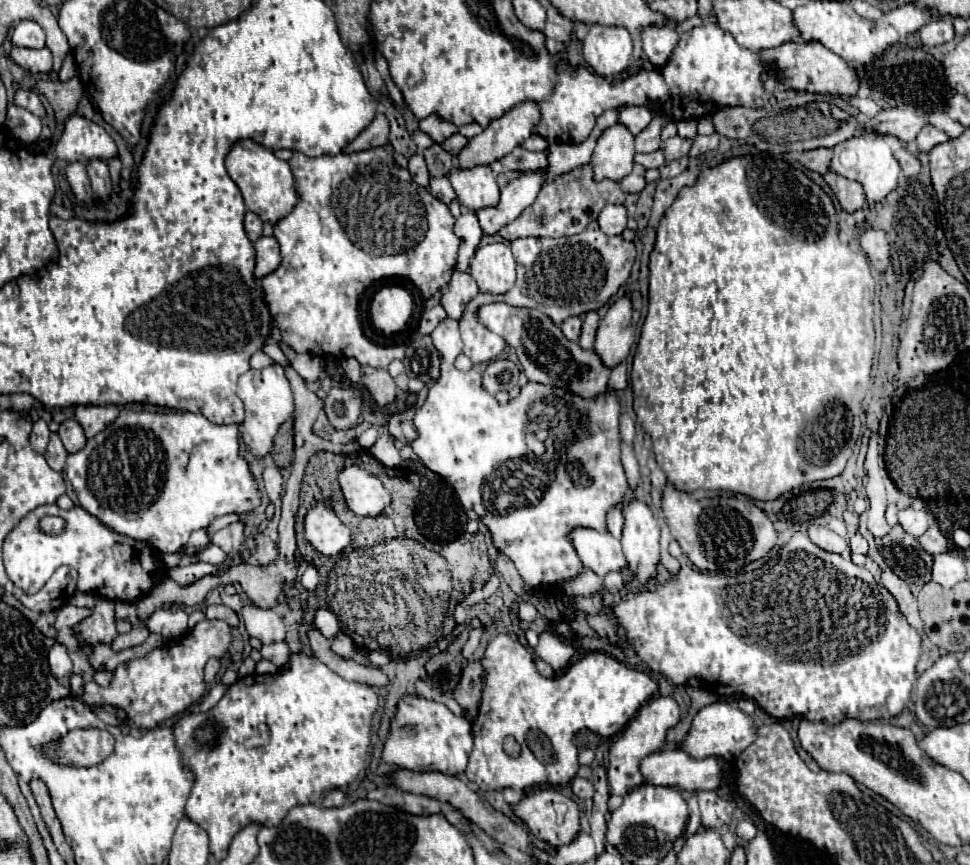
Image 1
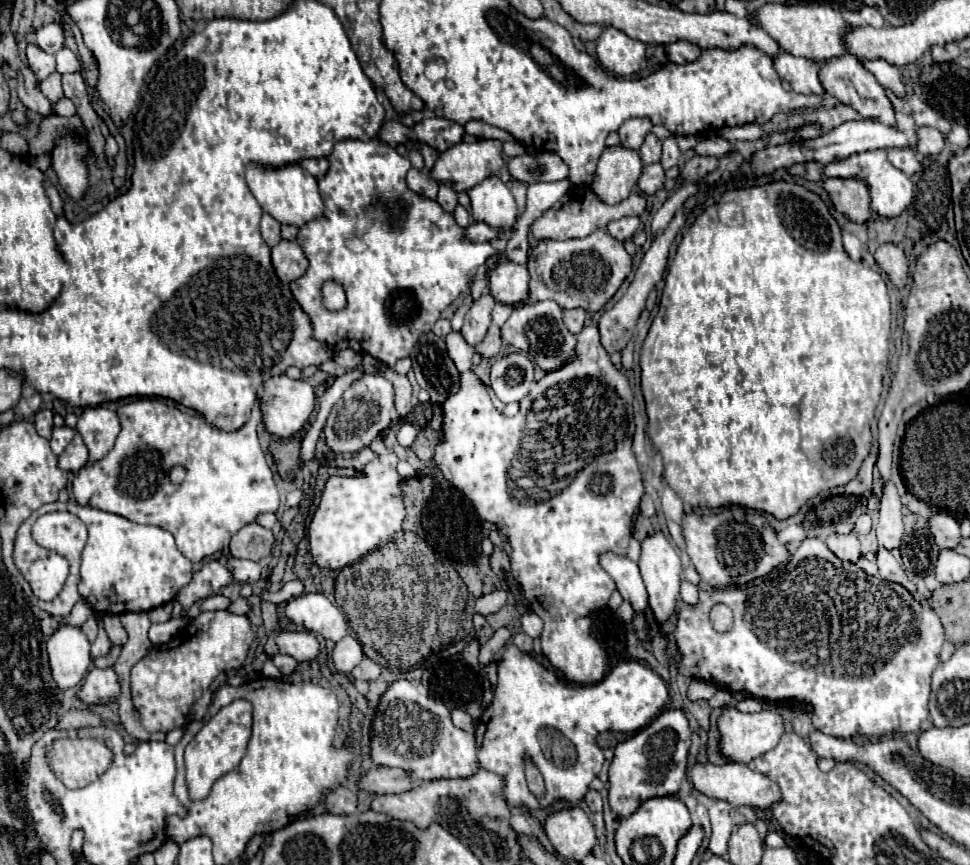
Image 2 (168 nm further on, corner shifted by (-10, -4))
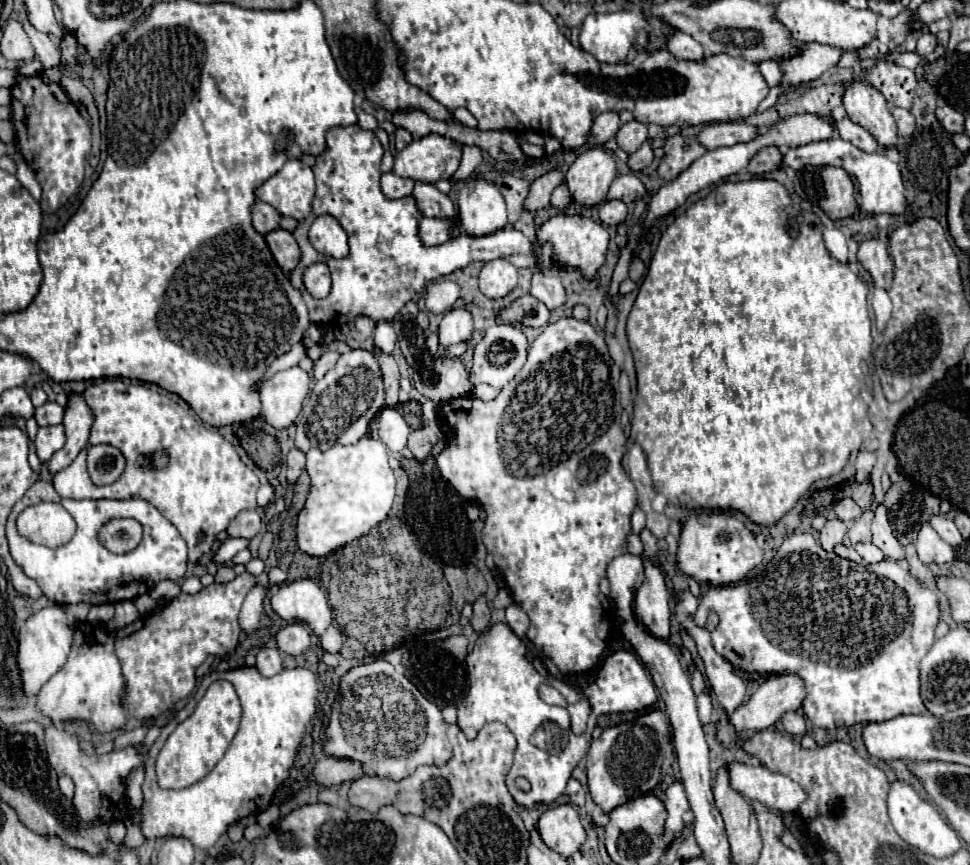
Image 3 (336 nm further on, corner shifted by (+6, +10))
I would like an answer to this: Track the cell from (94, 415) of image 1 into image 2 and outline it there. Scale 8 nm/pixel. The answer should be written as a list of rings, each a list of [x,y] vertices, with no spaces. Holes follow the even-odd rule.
[[[104,406],[86,408],[78,418],[76,430],[84,438],[92,462],[100,460],[100,456],[106,456],[112,450],[112,444],[120,434],[120,420],[114,410],[108,410]]]

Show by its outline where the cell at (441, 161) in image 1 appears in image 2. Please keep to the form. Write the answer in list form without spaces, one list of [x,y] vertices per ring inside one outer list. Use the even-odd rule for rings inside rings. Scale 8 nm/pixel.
[[[422,146],[422,156],[424,156],[424,168],[426,170],[432,170],[432,166],[436,164],[436,160],[438,160],[438,156],[440,156],[440,152],[438,150],[434,150],[432,146]]]

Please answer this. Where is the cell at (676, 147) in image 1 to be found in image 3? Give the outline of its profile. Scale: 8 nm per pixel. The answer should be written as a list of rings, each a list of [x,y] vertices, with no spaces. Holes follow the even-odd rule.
[[[720,122],[720,124],[708,124],[698,134],[698,142],[704,144],[708,150],[720,148],[720,146],[734,146],[740,142],[750,142],[760,134],[756,126],[740,124],[740,122]]]

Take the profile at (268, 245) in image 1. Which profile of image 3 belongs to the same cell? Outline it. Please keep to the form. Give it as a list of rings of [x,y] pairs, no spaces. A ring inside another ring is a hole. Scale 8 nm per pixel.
[[[280,228],[280,230],[274,230],[272,234],[266,234],[266,242],[268,242],[278,266],[286,274],[292,272],[298,266],[298,262],[302,258],[300,246],[298,246],[298,242],[294,240],[294,236],[288,230]]]

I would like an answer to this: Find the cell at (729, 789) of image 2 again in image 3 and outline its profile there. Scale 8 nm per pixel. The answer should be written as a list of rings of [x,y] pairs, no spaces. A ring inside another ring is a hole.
[[[728,764],[732,788],[744,794],[748,800],[758,800],[764,806],[778,812],[796,812],[806,800],[806,792],[786,774],[770,772],[764,766]]]

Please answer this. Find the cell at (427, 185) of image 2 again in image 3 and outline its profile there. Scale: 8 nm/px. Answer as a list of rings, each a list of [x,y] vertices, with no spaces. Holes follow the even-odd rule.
[[[388,172],[388,174],[382,174],[380,188],[382,188],[382,194],[384,194],[388,200],[398,200],[398,198],[404,198],[404,196],[410,196],[410,194],[412,194],[414,180],[410,180],[410,178],[400,178],[400,176]]]

